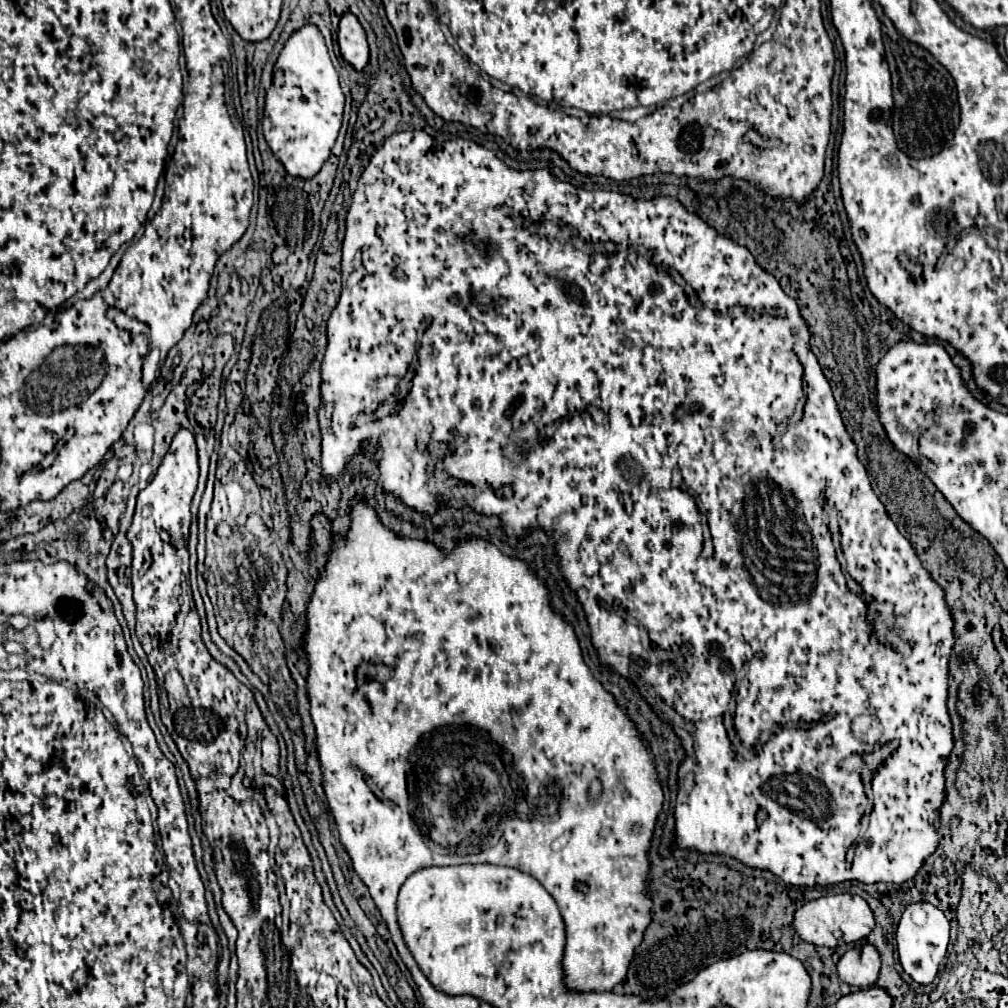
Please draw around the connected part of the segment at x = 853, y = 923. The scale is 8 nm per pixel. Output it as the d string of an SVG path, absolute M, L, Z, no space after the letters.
M843 893L843 895L825 895L815 901L805 903L803 907L799 907L793 913L791 927L803 941L807 941L811 945L839 947L843 943L863 941L873 931L875 919L873 919L873 911L865 903L865 899L861 899L859 895Z

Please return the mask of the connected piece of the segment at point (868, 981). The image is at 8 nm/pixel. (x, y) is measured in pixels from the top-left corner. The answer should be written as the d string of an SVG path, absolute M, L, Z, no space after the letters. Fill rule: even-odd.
M857 945L849 949L837 963L837 975L843 983L859 989L869 989L875 985L881 969L879 953L873 945Z

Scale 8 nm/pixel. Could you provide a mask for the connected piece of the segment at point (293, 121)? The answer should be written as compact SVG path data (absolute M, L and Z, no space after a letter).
M313 23L299 27L287 39L283 51L277 57L277 63L273 69L273 83L267 91L267 103L265 103L265 111L263 111L265 141L269 143L275 157L285 165L289 175L311 179L313 175L319 173L323 163L329 159L331 149L335 145L335 139L337 139L337 133L341 129L343 103L345 103L345 97L339 87L339 75L329 59L327 45L325 45L325 39L321 35L319 27Z

